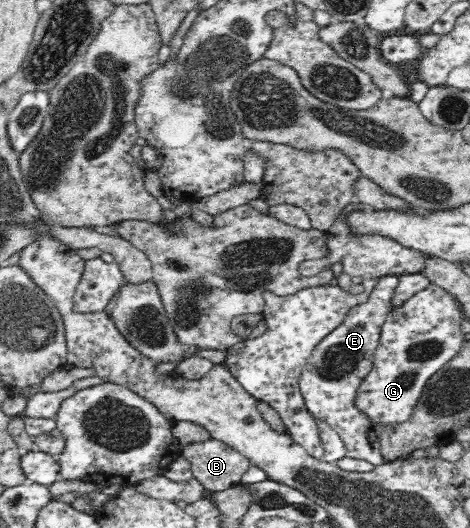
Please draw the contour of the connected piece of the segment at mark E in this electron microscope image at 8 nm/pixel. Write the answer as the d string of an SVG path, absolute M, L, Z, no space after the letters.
M390 275L375 280L368 300L351 308L340 326L312 350L299 382L306 408L315 419L323 420L340 435L346 447L346 457L365 460L374 466L384 462L380 437L375 432L372 419L363 414L355 405L355 400L364 378L372 371L381 328L392 309L390 300L398 284L398 277Z

